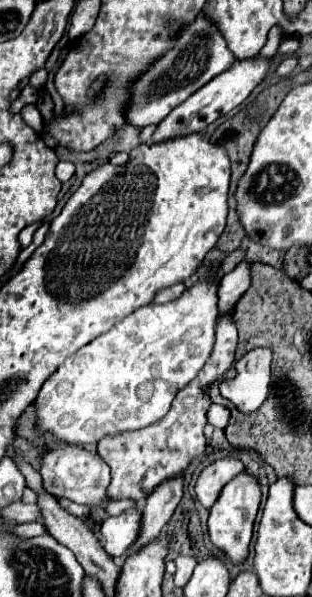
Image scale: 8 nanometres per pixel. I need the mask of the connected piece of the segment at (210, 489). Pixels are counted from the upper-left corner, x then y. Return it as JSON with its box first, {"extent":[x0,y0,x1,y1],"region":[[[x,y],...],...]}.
{"extent":[195,458,243,508],"region":[[[221,458],[215,460],[211,464],[207,464],[195,484],[195,494],[199,498],[199,502],[205,508],[211,508],[213,502],[219,498],[221,488],[243,470],[243,462],[239,458]]]}

